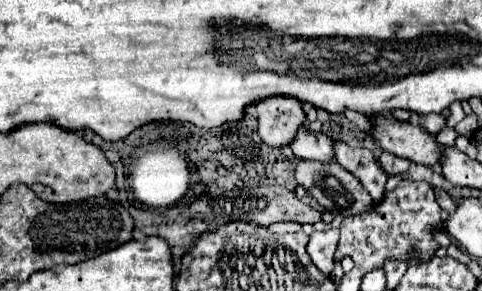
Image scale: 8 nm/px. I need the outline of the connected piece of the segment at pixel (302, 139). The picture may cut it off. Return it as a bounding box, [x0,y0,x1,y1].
[290,126,334,162]

